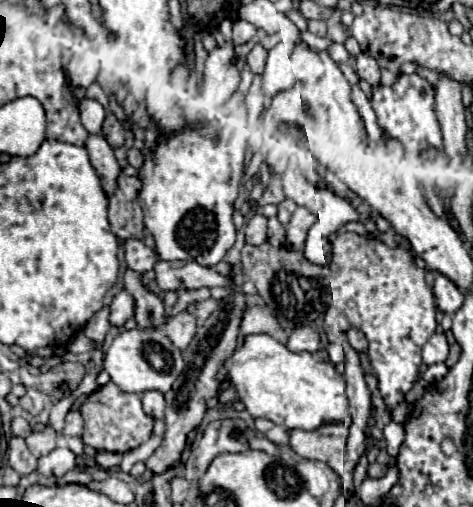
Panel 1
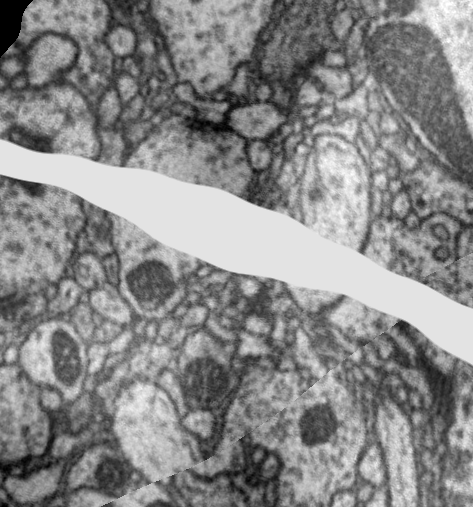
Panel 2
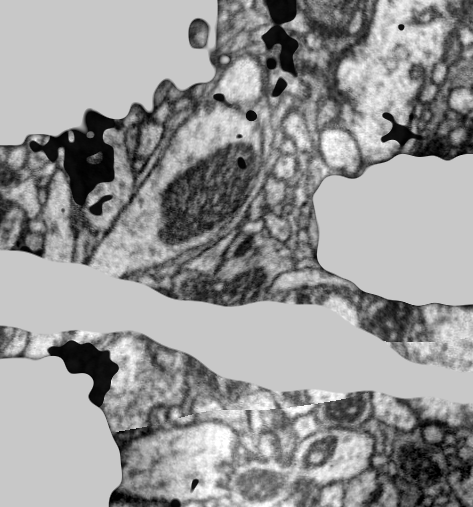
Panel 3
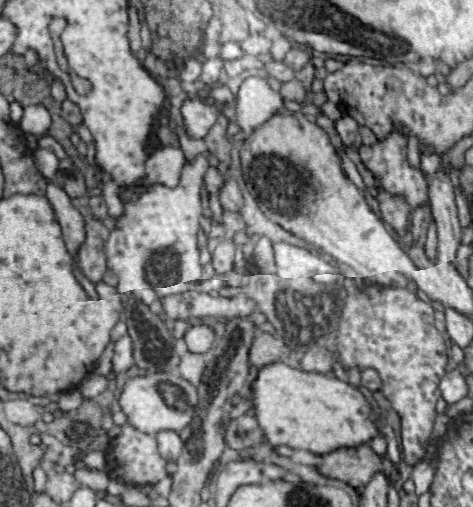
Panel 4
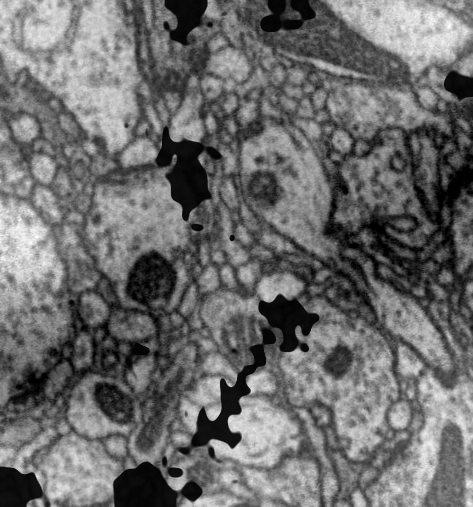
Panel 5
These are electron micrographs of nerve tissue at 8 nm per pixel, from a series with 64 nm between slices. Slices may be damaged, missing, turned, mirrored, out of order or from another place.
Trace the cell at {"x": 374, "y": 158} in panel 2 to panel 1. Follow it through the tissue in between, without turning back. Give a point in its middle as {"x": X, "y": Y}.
{"x": 335, "y": 30}

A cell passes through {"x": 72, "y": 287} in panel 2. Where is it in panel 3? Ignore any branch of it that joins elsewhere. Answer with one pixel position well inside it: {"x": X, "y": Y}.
{"x": 390, "y": 411}

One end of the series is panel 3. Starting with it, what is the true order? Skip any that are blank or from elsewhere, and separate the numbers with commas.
3, 4, 1, 5, 2

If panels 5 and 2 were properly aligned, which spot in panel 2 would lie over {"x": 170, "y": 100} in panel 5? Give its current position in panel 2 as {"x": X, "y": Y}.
{"x": 268, "y": 86}

